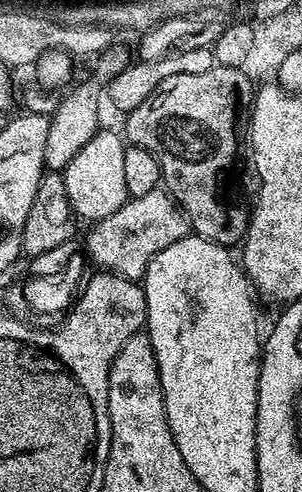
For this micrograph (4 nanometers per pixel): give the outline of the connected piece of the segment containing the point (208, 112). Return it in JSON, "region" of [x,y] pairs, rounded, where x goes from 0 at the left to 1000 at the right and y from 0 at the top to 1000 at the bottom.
{"region":[[[712,132],[685,140],[685,148],[579,148],[579,157],[553,157],[553,165],[540,165],[540,173],[526,173],[526,181],[513,181],[513,189],[474,205],[474,213],[411,236],[411,280],[437,297],[487,303],[487,311],[526,327],[543,386],[613,435],[636,476],[752,504],[768,504],[772,494],[795,496],[825,461],[828,423],[798,415],[791,398],[758,396],[745,362],[785,323],[785,215],[795,209],[821,211],[841,191],[841,163],[811,154],[795,136]]]}

